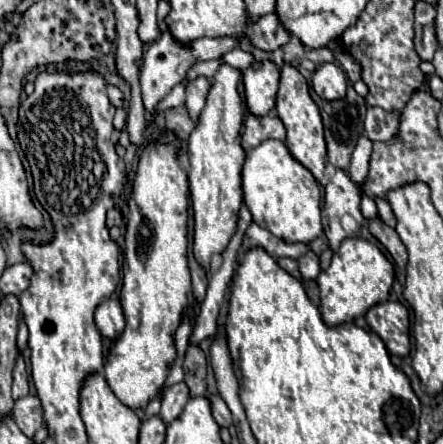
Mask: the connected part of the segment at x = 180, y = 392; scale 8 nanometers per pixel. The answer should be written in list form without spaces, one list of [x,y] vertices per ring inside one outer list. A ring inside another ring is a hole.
[[[176,383],[172,387],[168,387],[164,399],[162,399],[162,409],[160,409],[160,415],[166,423],[172,423],[184,409],[186,401],[190,399],[190,391],[186,389],[186,383]]]

